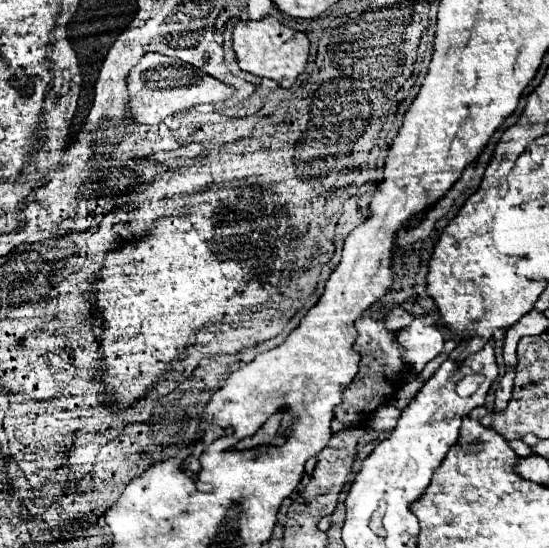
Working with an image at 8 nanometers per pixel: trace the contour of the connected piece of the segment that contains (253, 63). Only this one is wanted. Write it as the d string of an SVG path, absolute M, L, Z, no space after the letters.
M262 18L256 22L238 20L234 26L234 54L240 70L256 74L260 78L276 80L282 88L290 88L298 74L304 72L308 60L308 38L302 32L286 28L276 18Z

